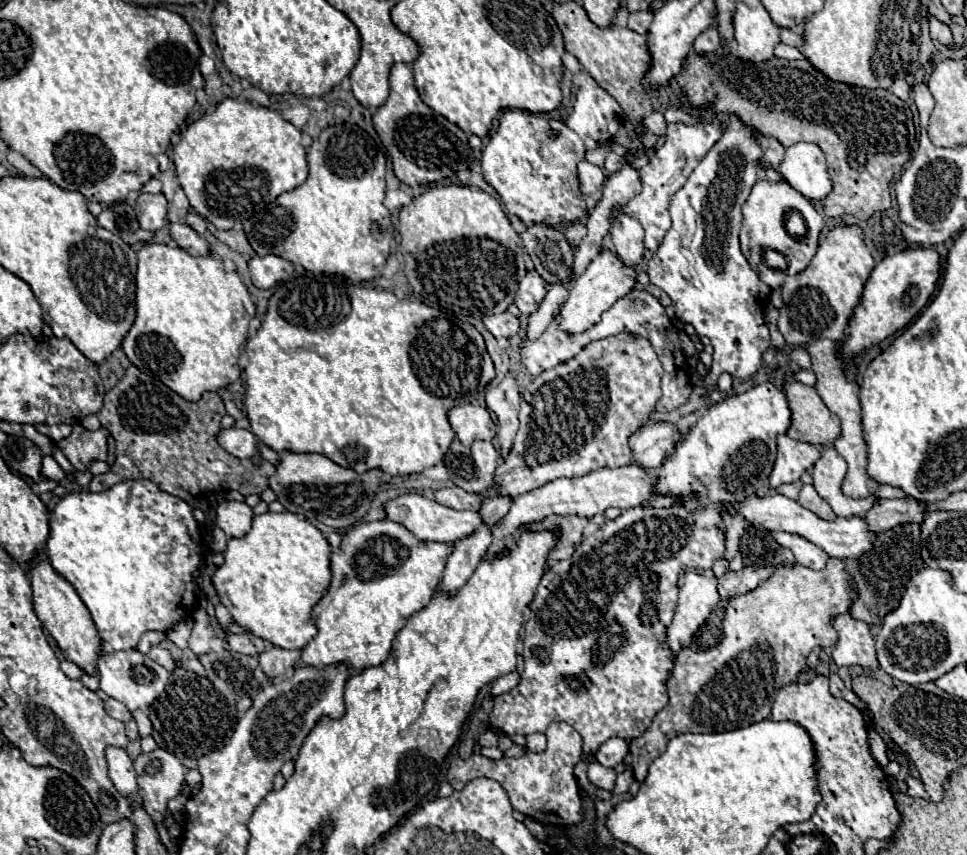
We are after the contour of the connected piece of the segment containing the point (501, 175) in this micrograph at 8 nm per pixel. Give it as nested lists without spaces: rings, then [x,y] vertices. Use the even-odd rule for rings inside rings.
[[[508,109],[502,113],[500,127],[482,153],[482,173],[504,201],[508,213],[520,217],[526,225],[544,223],[548,227],[560,227],[564,223],[584,221],[588,215],[576,171],[584,153],[582,139],[562,121],[554,119],[552,125],[544,115]]]

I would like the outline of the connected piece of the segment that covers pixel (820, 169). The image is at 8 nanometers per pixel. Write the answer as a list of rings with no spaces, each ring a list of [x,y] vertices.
[[[794,143],[786,147],[778,171],[810,201],[822,201],[832,191],[826,157],[814,143]]]

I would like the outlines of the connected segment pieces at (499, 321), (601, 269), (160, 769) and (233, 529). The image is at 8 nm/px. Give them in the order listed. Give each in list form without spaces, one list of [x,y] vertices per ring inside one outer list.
[[[510,311],[486,317],[484,325],[496,339],[502,339],[502,337],[510,339],[510,337],[518,335],[518,331],[520,331],[520,321]]]
[[[602,251],[584,271],[584,275],[576,277],[572,283],[570,297],[560,309],[558,315],[558,329],[566,335],[576,335],[588,331],[592,325],[600,321],[600,315],[608,311],[620,297],[624,297],[628,291],[632,291],[636,283],[636,273],[632,267],[626,267],[614,253]]]
[[[154,749],[140,753],[134,761],[138,773],[138,795],[144,797],[144,809],[152,817],[154,827],[166,819],[166,805],[182,791],[186,767],[168,751]]]
[[[224,501],[218,507],[216,525],[228,535],[228,537],[244,537],[250,531],[252,525],[252,509],[246,503],[238,501]]]

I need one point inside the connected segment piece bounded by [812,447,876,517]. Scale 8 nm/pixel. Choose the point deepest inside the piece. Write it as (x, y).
(829, 470)

